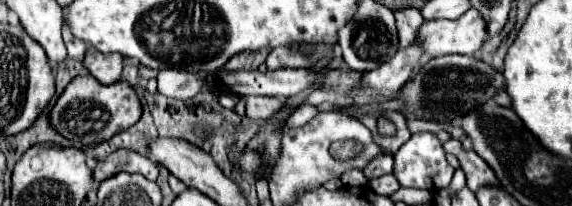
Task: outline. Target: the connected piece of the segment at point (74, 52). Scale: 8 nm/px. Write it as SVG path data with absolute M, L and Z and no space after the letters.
M63 24L63 40L65 40L65 46L67 46L67 52L71 58L75 60L83 60L85 56L85 50L87 50L87 44L83 44L83 40L75 38L71 34L71 28L67 24Z

